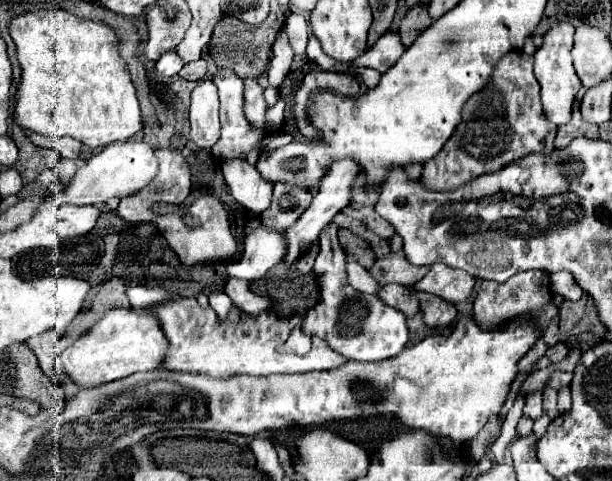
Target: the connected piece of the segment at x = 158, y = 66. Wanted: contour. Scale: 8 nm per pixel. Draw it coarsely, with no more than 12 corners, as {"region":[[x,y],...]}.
{"region":[[167,51],[155,63],[155,73],[173,77],[183,61]]}

